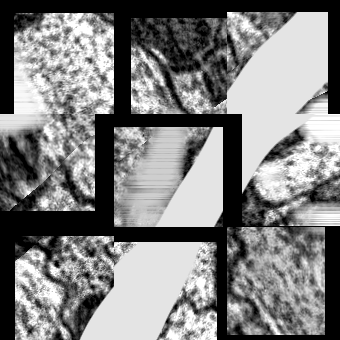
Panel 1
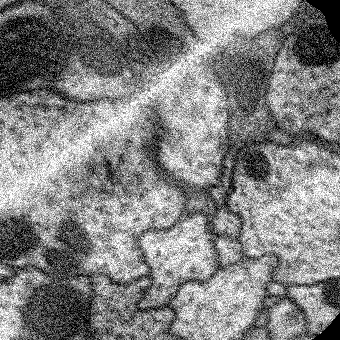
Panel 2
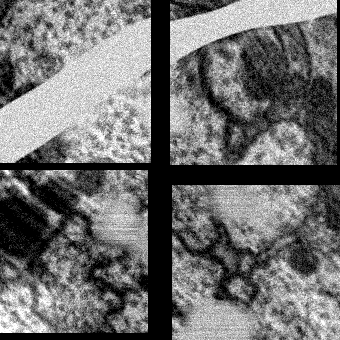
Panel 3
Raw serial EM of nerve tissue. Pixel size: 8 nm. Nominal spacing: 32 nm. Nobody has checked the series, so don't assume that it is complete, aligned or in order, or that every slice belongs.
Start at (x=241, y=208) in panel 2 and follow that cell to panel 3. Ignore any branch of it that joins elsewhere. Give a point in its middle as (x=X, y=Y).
(x=322, y=323)

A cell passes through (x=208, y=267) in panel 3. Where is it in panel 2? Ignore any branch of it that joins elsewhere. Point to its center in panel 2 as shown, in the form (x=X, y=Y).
(x=181, y=253)

